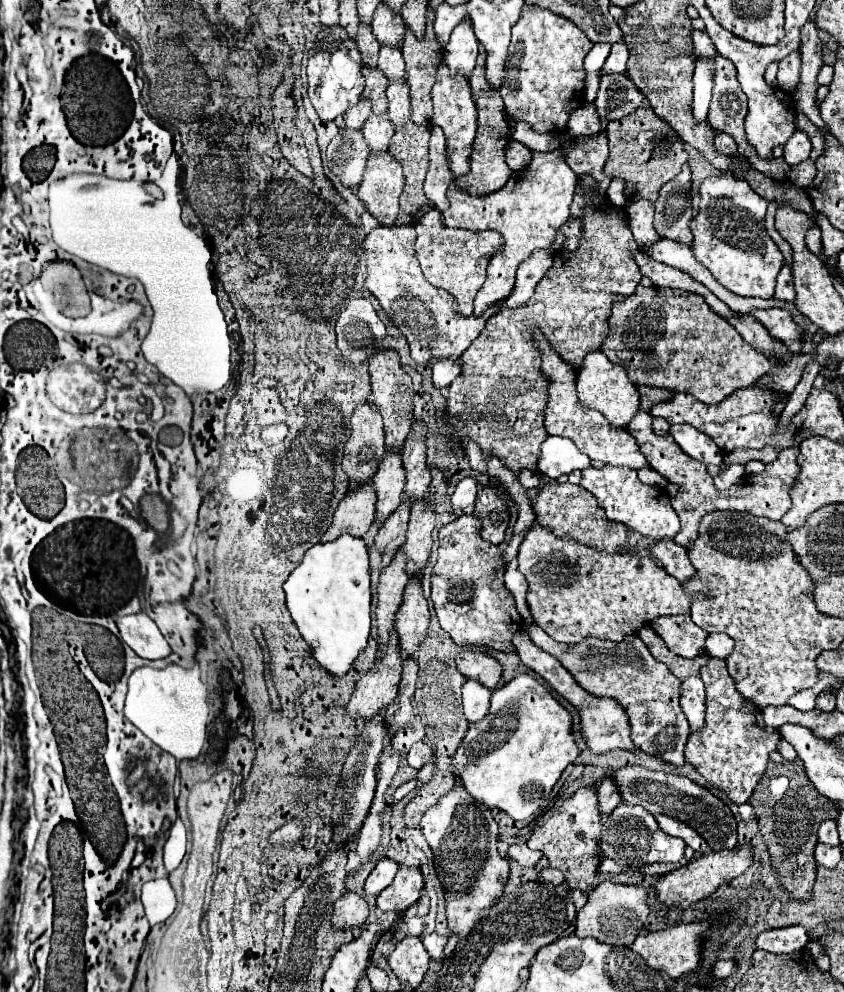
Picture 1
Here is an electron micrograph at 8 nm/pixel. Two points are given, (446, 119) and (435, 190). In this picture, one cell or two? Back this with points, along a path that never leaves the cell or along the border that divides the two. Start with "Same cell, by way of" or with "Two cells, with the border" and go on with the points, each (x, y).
Two cells, with the border (431, 125), (436, 125), (437, 127), (442, 128), (442, 130), (444, 131), (444, 136), (446, 137), (446, 154), (453, 174), (453, 179)

